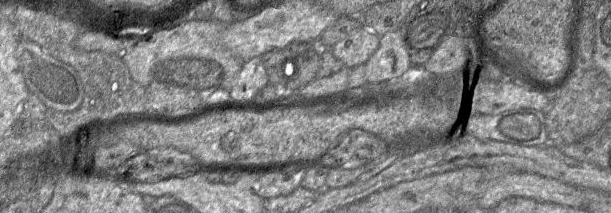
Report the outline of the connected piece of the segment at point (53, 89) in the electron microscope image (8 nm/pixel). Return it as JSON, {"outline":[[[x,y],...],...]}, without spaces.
{"outline":[[[22,38],[16,49],[16,58],[30,94],[36,95],[49,110],[72,112],[79,108],[84,88],[78,73],[71,66],[53,58],[37,43]]]}

